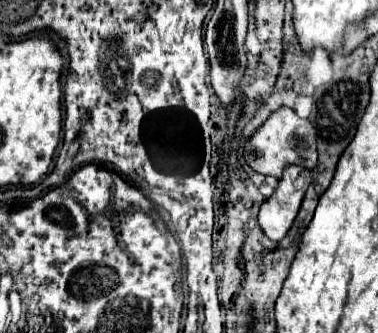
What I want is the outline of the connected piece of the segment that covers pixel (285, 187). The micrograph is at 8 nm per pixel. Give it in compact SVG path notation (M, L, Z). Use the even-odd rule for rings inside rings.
M290 164L284 168L284 174L278 180L274 194L262 202L258 214L260 228L270 240L280 242L288 234L308 186L310 186L308 168L298 164Z

